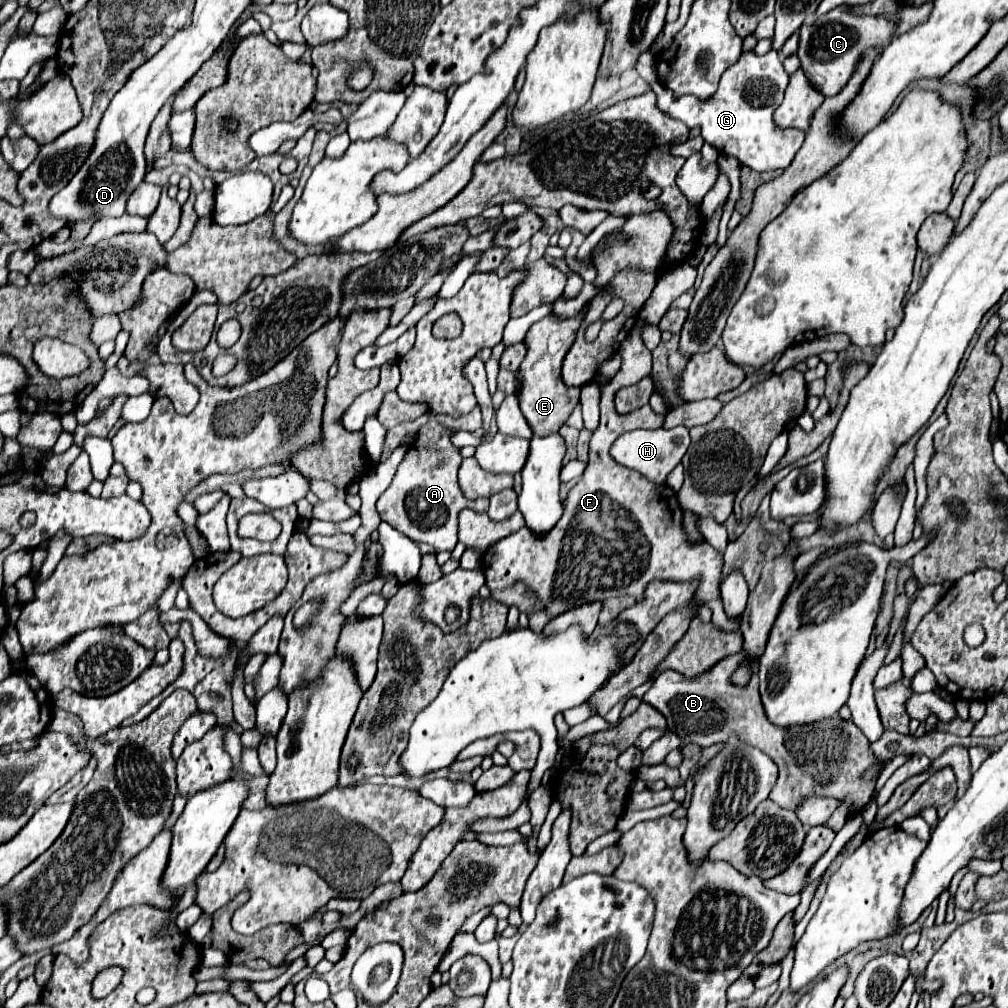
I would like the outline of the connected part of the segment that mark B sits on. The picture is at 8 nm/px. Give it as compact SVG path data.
M744 652L732 654L696 678L686 678L676 670L664 670L642 700L664 714L668 720L668 730L678 734L684 744L694 742L706 748L716 742L728 742L730 734L736 734L744 744L756 746L768 754L780 768L778 782L770 792L770 800L778 806L790 808L790 796L794 798L794 794L802 794L804 786L810 786L814 796L840 798L844 804L828 822L830 828L838 832L844 826L846 816L860 812L874 790L874 782L860 780L860 774L876 762L868 738L858 726L854 726L854 722L842 722L838 716L810 726L772 726L766 720L758 694L758 660L752 660L752 676L746 686L736 686L730 682L730 676L746 662L748 656Z

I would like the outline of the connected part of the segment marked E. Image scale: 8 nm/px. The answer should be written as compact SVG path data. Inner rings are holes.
M582 312L568 318L568 320L558 320L556 316L546 316L544 320L536 322L528 334L526 334L526 348L528 354L518 370L518 378L522 382L522 394L520 394L520 410L524 418L528 420L532 432L536 436L548 436L560 430L560 426L568 420L576 404L580 402L580 388L576 386L566 386L560 378L560 366L562 358L568 352L568 348L574 342L576 330L582 322Z

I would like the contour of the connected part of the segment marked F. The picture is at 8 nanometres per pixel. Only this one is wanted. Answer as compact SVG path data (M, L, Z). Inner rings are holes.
M638 326L620 345L622 368L608 386L602 386L600 424L590 440L590 460L582 480L568 492L564 500L564 514L546 534L534 534L528 526L498 540L482 554L482 570L490 590L506 590L524 582L536 598L544 604L550 618L556 618L572 608L588 602L602 602L614 596L634 596L642 602L644 590L652 580L690 582L698 580L694 602L712 610L712 624L726 632L738 632L742 618L726 616L720 600L722 554L708 542L696 546L686 544L682 534L682 510L668 486L650 486L642 474L618 464L610 456L610 448L620 434L648 428L654 430L664 424L664 418L654 414L650 406L618 414L614 408L614 394L622 386L640 382L652 372L652 354L640 338ZM574 518L574 534L570 530ZM620 520L620 528L618 528ZM574 594L574 604L572 604Z

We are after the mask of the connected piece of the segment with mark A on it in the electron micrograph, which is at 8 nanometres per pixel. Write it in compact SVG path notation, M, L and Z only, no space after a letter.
M428 422L416 442L412 442L406 452L392 484L378 498L376 503L381 520L402 530L414 542L426 542L436 548L436 552L452 552L458 542L458 512L470 508L474 512L486 512L488 500L466 500L458 486L458 468L462 462L460 450L450 442L452 430L440 426L438 422Z

